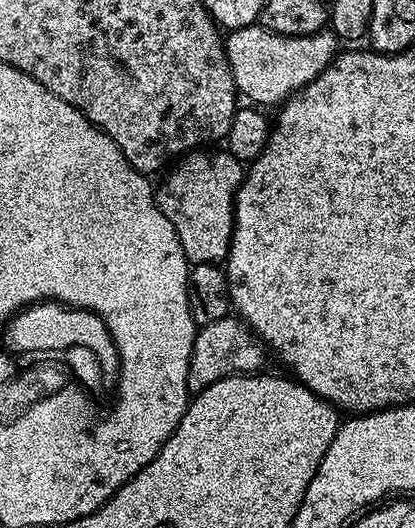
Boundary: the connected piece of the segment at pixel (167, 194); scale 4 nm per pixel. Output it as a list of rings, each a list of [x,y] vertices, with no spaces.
[[[200,148],[187,151],[155,193],[158,207],[176,230],[186,261],[191,265],[225,261],[234,231],[235,196],[245,178],[244,164],[238,158],[228,150],[212,151]]]

